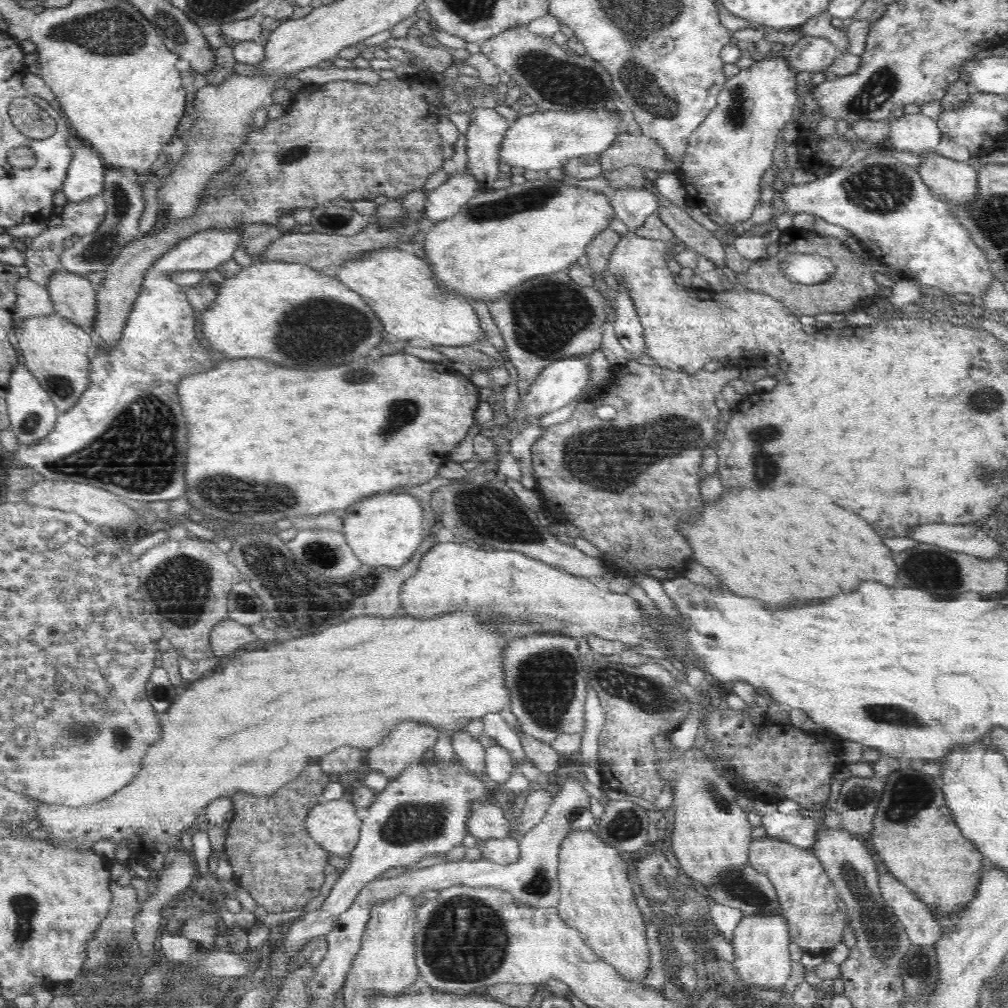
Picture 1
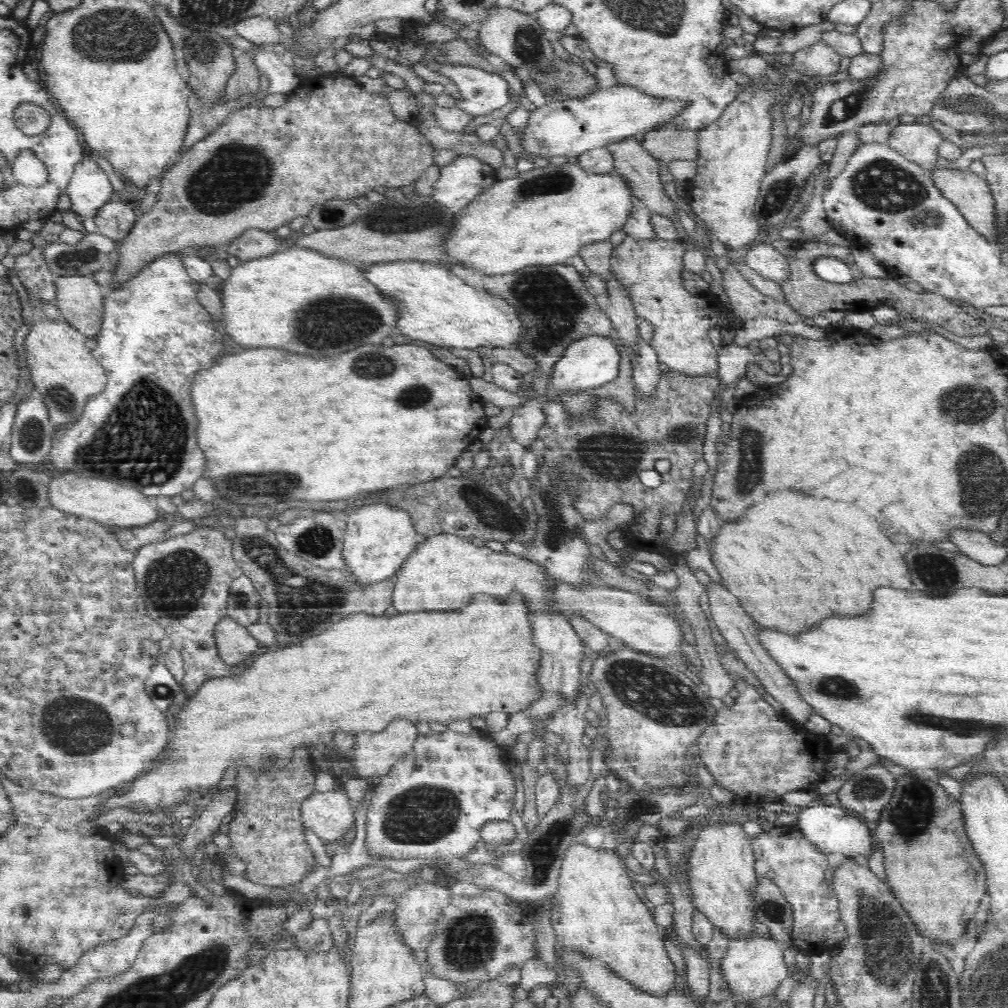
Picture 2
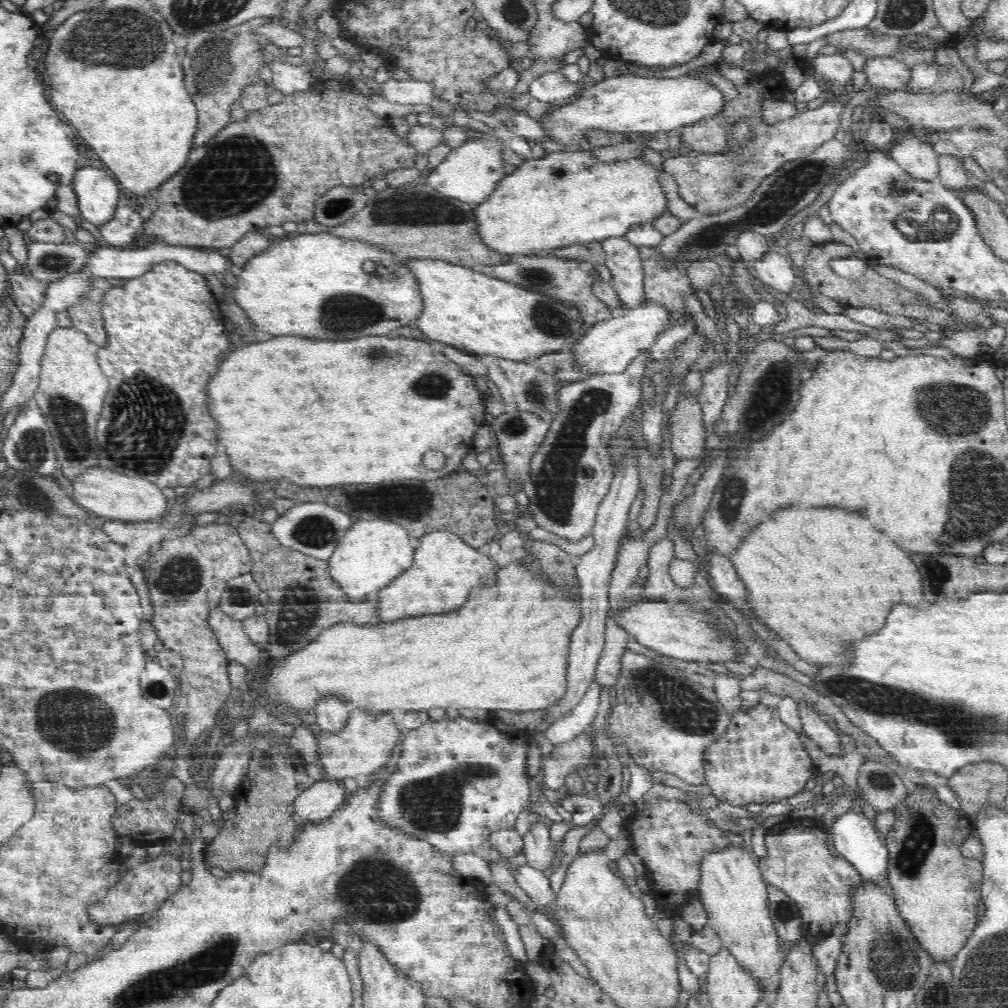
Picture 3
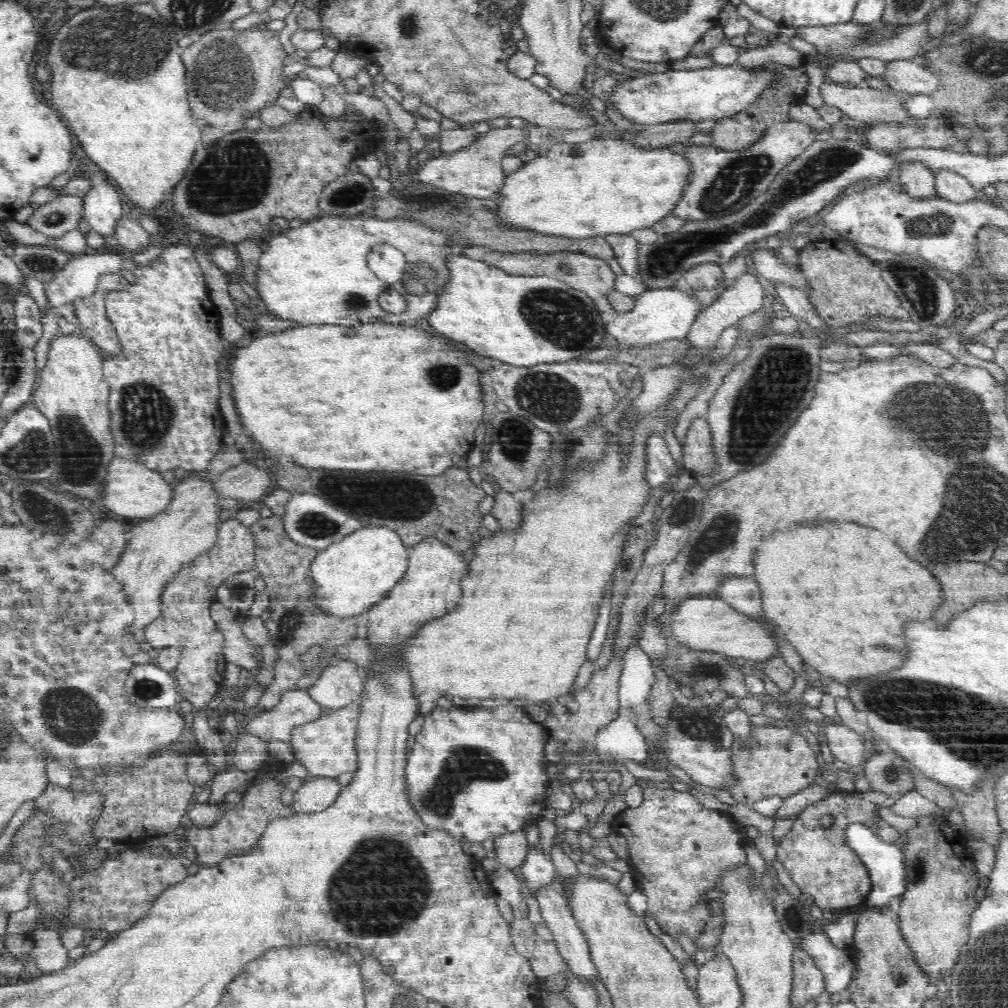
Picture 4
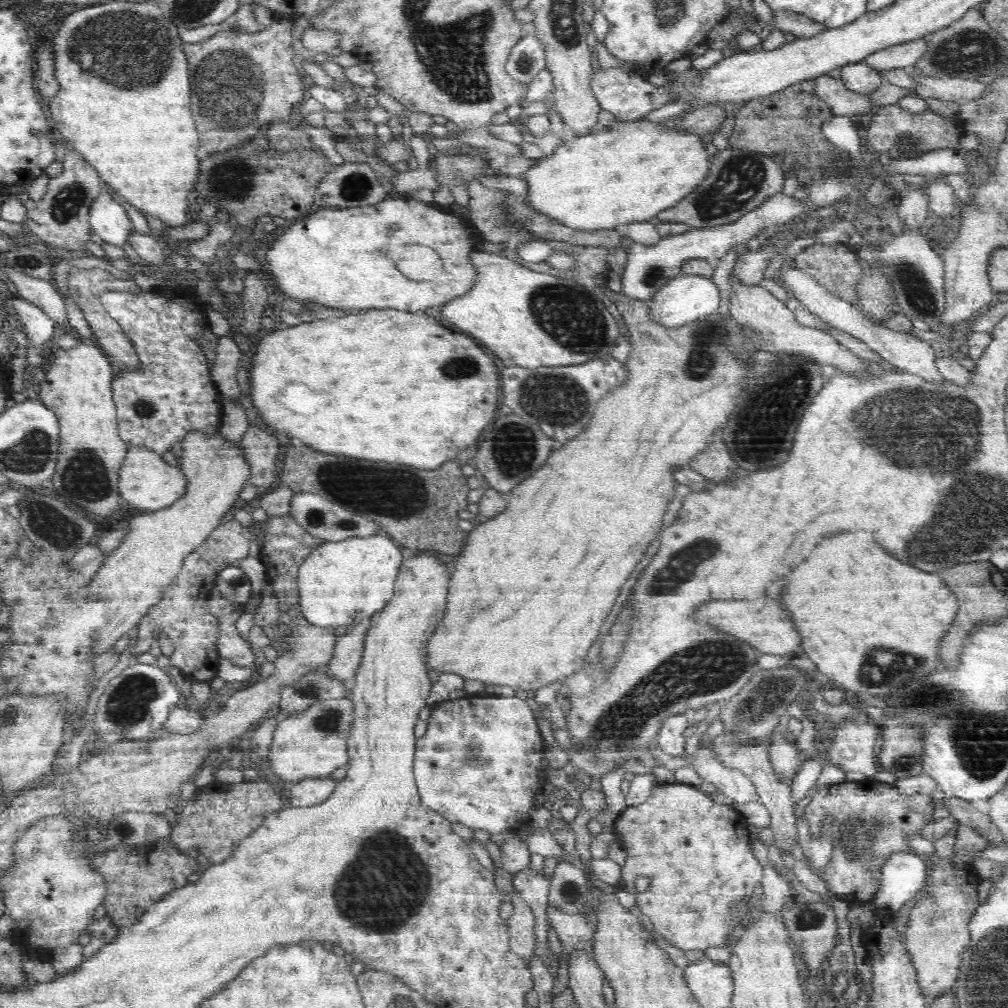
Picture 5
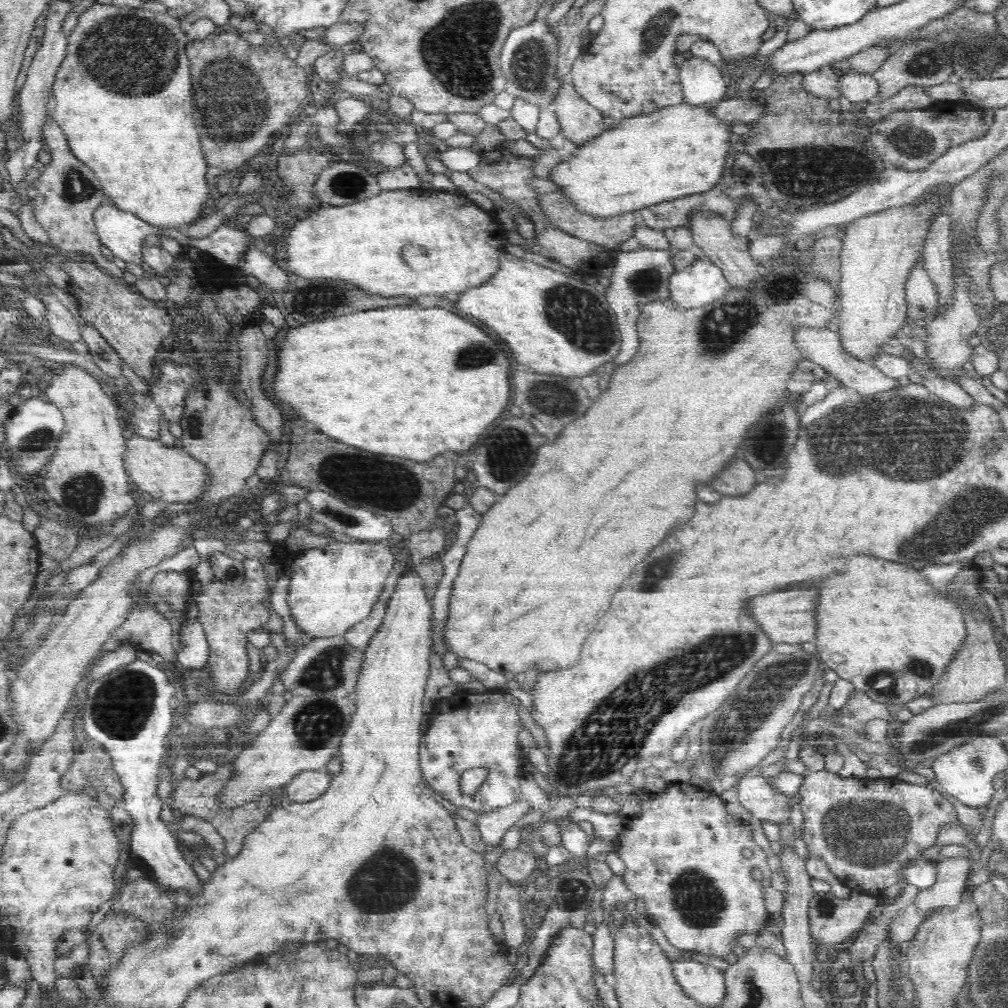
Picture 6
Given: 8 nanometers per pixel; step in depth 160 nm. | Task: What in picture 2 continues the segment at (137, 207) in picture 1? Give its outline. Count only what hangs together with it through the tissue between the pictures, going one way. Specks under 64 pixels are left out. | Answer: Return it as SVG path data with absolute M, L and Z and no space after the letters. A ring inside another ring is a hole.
M87 233L74 245L68 245L62 241L50 242L41 250L46 261L47 268L52 271L55 278L93 275L99 270L108 272L113 270L113 255L119 242L104 237L100 233Z

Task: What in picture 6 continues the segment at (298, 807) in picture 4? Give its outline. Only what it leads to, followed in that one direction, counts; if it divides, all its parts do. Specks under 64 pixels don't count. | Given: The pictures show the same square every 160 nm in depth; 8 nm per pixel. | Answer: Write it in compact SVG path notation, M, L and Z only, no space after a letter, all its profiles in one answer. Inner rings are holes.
M326 767L318 771L301 771L284 787L287 802L304 803L317 800L328 791L332 780L333 775L330 774Z

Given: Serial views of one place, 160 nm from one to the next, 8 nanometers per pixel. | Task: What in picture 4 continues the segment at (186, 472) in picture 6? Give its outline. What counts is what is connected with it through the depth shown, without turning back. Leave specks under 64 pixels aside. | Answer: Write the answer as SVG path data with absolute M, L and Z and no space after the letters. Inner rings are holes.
M114 458L108 466L106 494L100 503L100 514L116 513L127 520L150 518L160 514L174 497L174 486L168 485L160 475L160 471L143 465L142 461L132 458Z

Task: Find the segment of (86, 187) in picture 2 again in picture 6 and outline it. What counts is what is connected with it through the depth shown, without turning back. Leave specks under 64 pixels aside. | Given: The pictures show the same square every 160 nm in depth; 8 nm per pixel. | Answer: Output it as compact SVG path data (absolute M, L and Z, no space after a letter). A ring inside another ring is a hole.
M104 203L100 205L93 214L95 220L95 229L100 237L101 244L108 247L114 256L121 258L127 264L143 263L143 248L145 246L146 236L148 234L161 235L164 228L150 225L149 222L138 218L135 214L120 210L116 205Z

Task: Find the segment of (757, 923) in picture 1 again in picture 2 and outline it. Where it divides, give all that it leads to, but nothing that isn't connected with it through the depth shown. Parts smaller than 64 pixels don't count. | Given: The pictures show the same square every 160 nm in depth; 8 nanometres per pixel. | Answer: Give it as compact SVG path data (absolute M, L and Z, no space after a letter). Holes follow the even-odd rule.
M761 934L754 940L730 940L728 950L722 958L722 974L728 980L730 988L738 994L738 998L761 998L774 992L788 974L788 966L784 963L784 947L782 942L772 936Z

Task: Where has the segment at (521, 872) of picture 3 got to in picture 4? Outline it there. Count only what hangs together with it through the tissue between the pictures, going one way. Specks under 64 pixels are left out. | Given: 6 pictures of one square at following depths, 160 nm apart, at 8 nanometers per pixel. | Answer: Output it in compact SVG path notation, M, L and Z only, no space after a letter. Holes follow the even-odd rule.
M552 885L541 886L535 892L535 899L540 905L540 911L546 926L549 928L550 932L553 934L554 941L560 951L560 955L564 957L564 961L568 963L570 971L578 977L582 977L594 985L594 980L598 978L599 972L597 971L596 965L593 963L589 953L589 946L586 937L581 933L578 928L578 923L572 912L569 910L569 904L565 899L565 893L563 891L556 891Z

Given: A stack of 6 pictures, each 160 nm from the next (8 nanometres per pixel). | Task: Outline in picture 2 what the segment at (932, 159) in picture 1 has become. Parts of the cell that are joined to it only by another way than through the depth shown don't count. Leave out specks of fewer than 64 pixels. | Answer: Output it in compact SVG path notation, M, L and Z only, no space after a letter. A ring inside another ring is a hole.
M936 169L932 171L935 185L939 191L955 203L956 208L967 218L974 230L984 235L989 241L999 242L998 221L995 218L995 198L992 196L991 188L985 181L985 177L970 170L959 169Z

